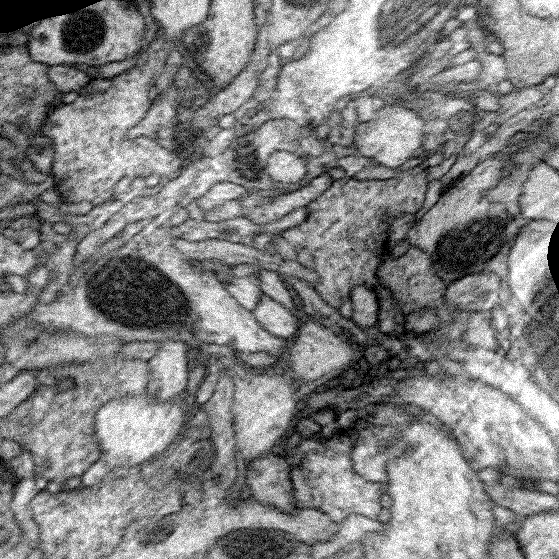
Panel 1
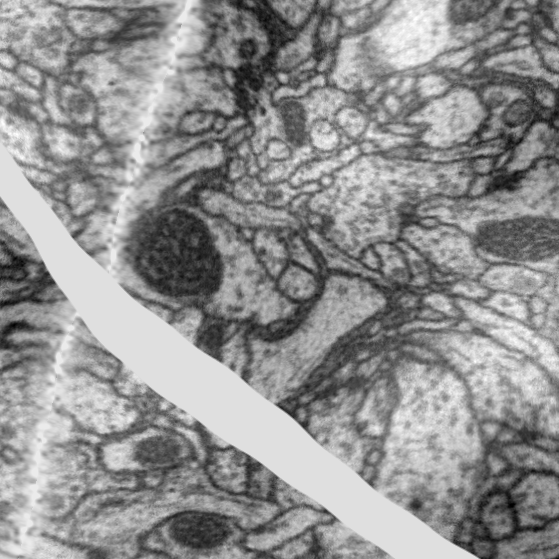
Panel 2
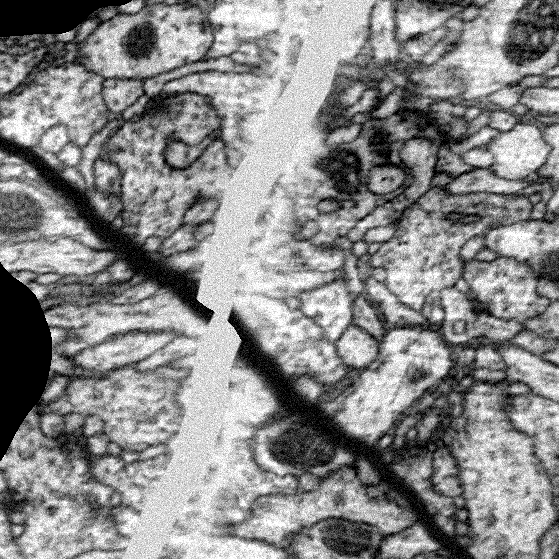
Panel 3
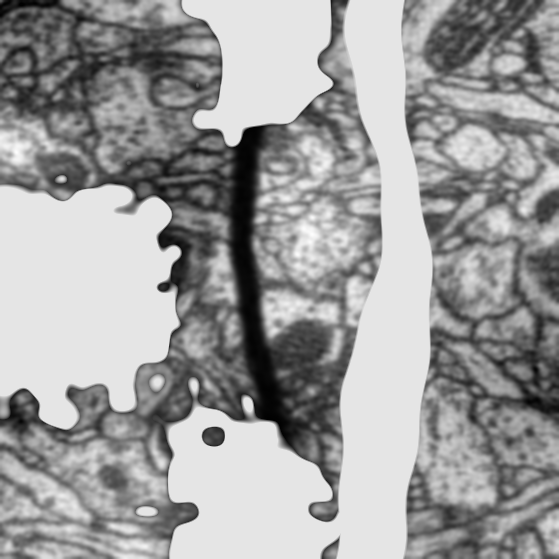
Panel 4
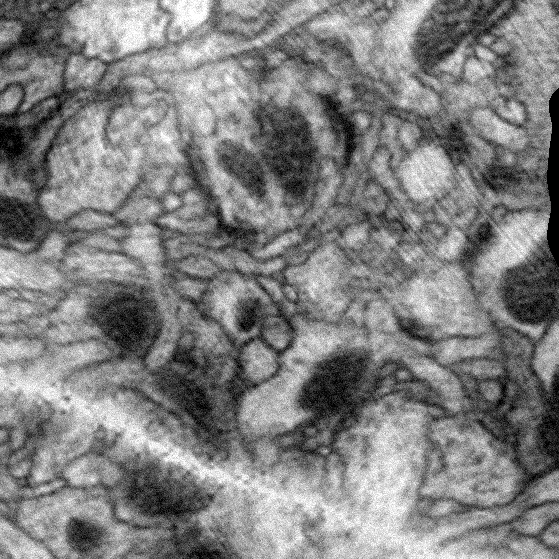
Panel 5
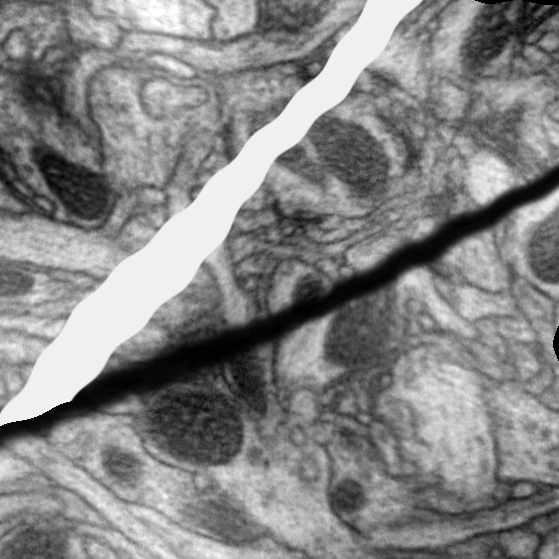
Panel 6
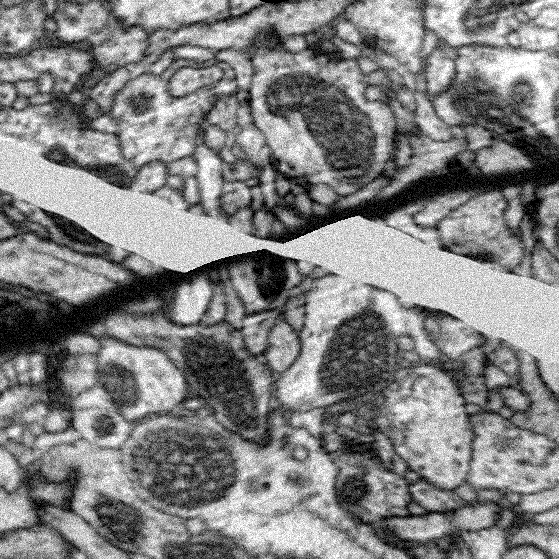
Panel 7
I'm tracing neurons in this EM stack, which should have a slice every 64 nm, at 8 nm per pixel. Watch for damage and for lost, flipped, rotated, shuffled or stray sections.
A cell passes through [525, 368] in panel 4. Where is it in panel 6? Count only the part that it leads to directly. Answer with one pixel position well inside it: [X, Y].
[526, 363]

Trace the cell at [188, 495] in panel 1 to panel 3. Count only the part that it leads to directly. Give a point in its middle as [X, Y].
[309, 485]

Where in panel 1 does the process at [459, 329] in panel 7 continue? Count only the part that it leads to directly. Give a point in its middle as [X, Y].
[479, 292]

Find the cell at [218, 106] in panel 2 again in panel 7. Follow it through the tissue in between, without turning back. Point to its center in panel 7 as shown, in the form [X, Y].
[158, 128]

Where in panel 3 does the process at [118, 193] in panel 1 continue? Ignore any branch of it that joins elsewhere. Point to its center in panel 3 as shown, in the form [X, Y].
[202, 212]

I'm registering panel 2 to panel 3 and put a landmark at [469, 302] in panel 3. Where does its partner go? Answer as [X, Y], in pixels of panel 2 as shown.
[409, 254]

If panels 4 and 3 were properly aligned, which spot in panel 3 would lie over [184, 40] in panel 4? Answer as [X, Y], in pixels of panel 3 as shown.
[181, 83]

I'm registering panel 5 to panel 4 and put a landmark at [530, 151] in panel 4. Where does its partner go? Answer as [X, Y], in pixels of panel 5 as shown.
[471, 176]

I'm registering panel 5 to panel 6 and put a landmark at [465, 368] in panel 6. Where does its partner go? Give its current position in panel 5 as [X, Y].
[426, 405]

